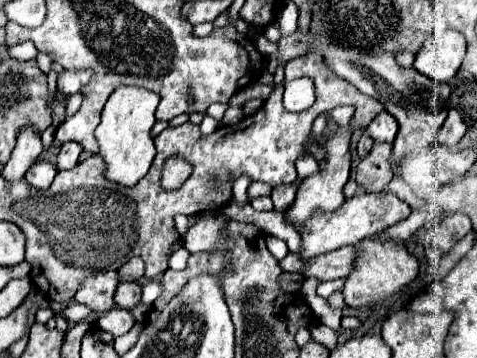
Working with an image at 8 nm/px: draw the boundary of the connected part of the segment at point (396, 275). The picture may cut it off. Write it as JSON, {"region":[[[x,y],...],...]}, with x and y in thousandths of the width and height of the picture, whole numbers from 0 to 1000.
{"region":[[[797,659],[788,665],[763,665],[751,682],[751,704],[742,721],[742,749],[734,754],[734,771],[725,771],[721,788],[721,844],[734,860],[788,849],[801,855],[818,832],[826,832],[843,804],[851,804],[860,788],[868,788],[876,771],[876,726],[855,709],[843,676],[805,670]]]}

